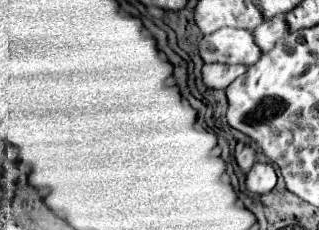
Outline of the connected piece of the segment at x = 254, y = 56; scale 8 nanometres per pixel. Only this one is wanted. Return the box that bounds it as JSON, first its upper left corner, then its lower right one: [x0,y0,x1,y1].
[200,28,262,66]

